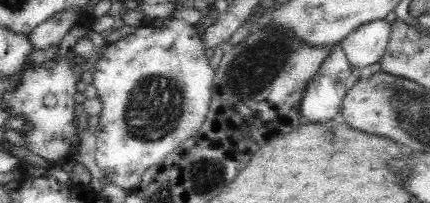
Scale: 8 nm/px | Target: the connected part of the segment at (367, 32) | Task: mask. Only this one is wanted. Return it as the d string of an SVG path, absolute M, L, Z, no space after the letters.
M378 20L360 25L339 44L352 67L361 70L380 61L385 55L390 37L391 24L385 20Z

